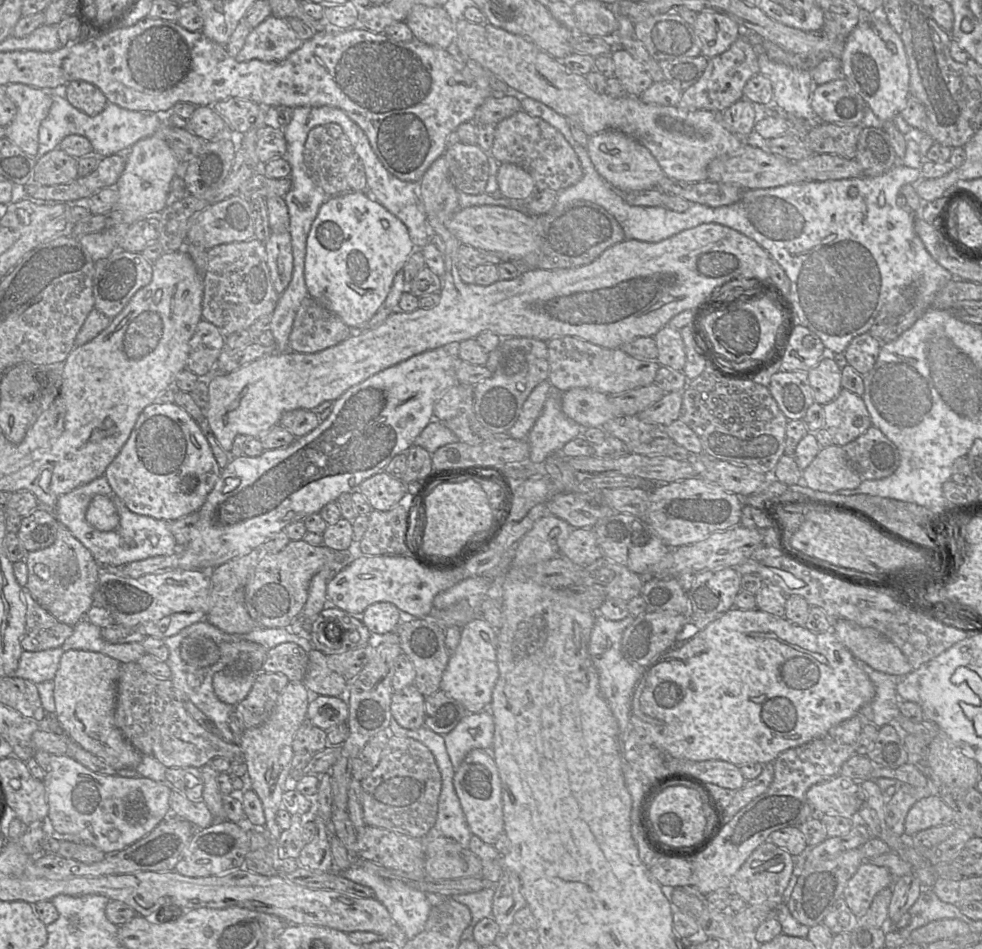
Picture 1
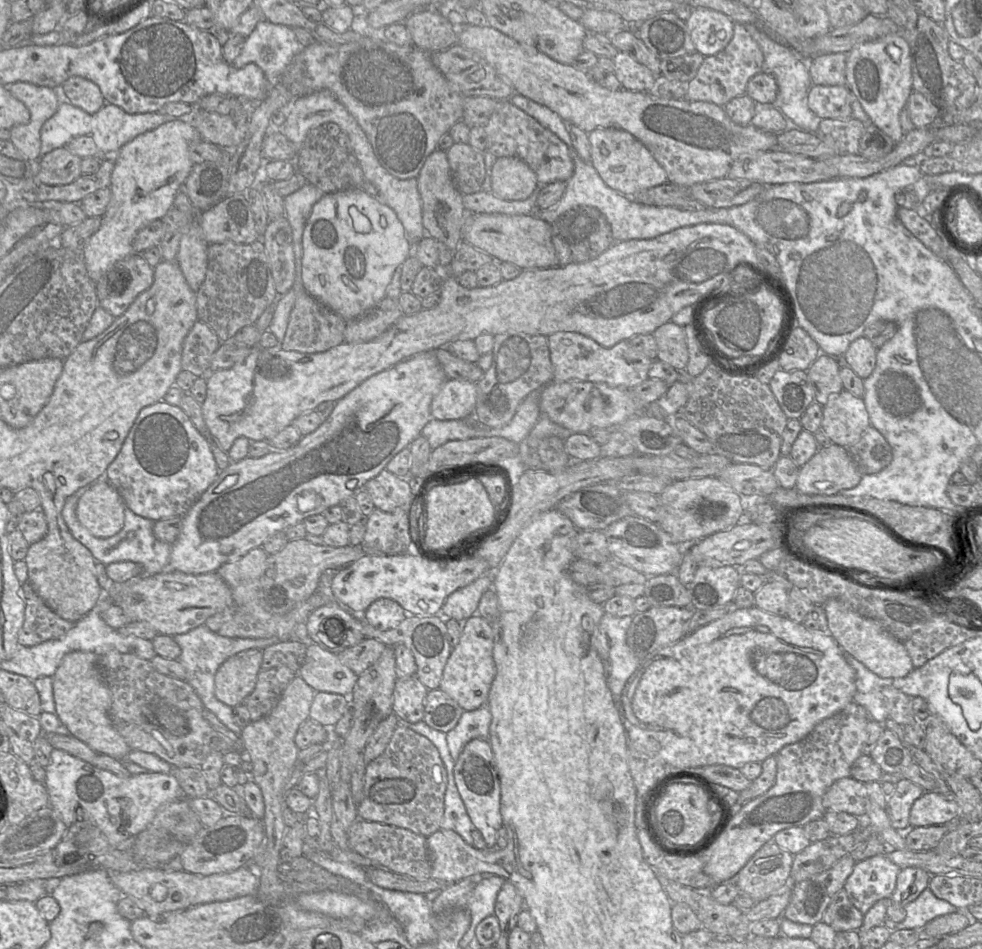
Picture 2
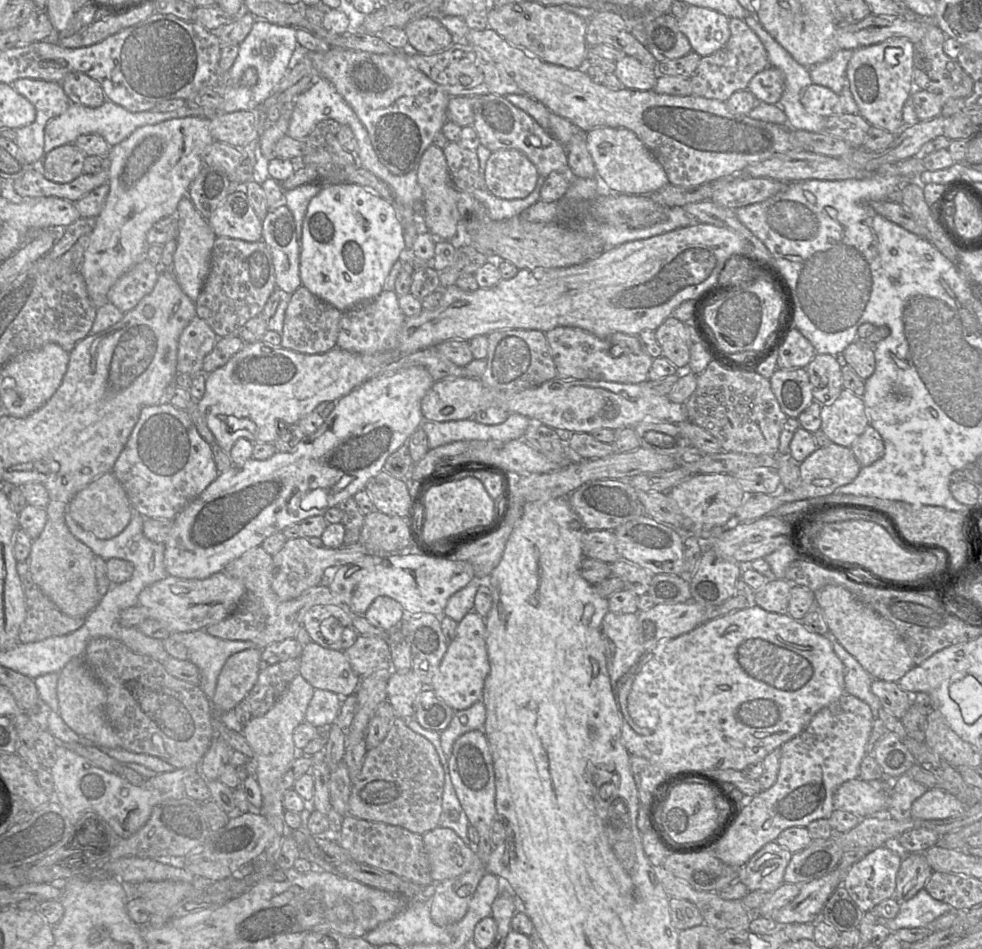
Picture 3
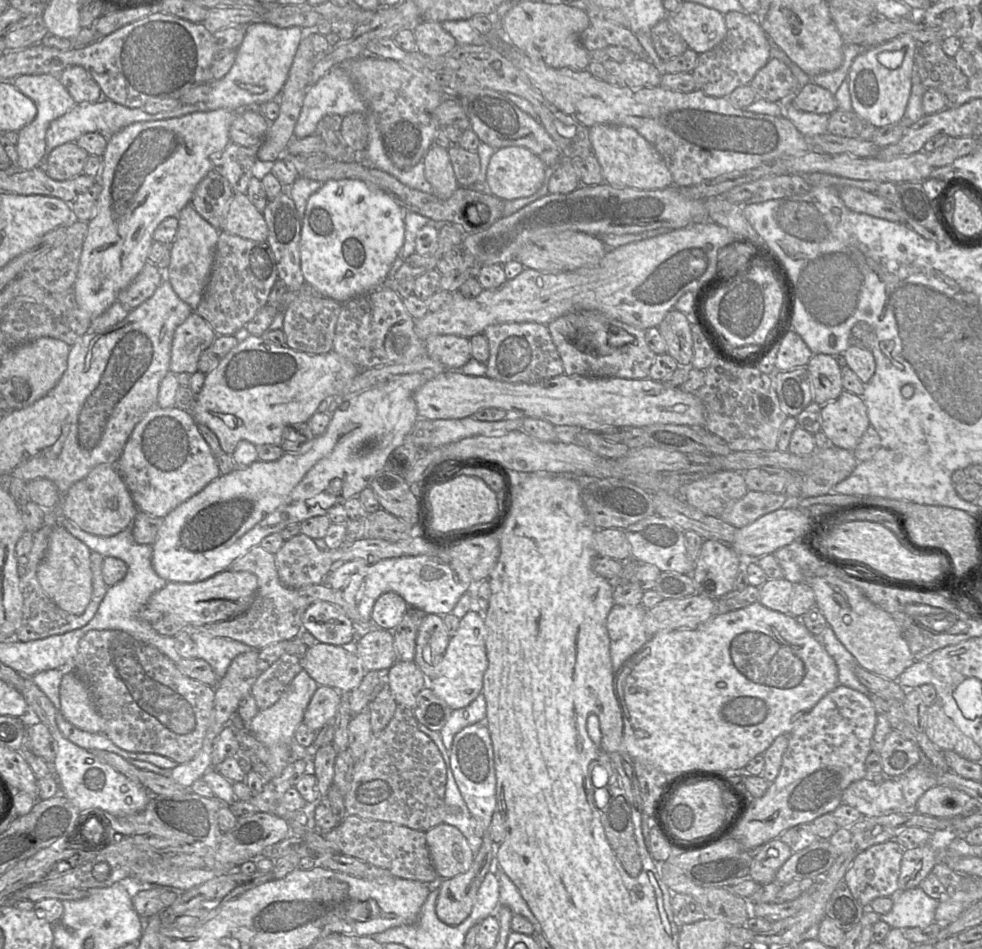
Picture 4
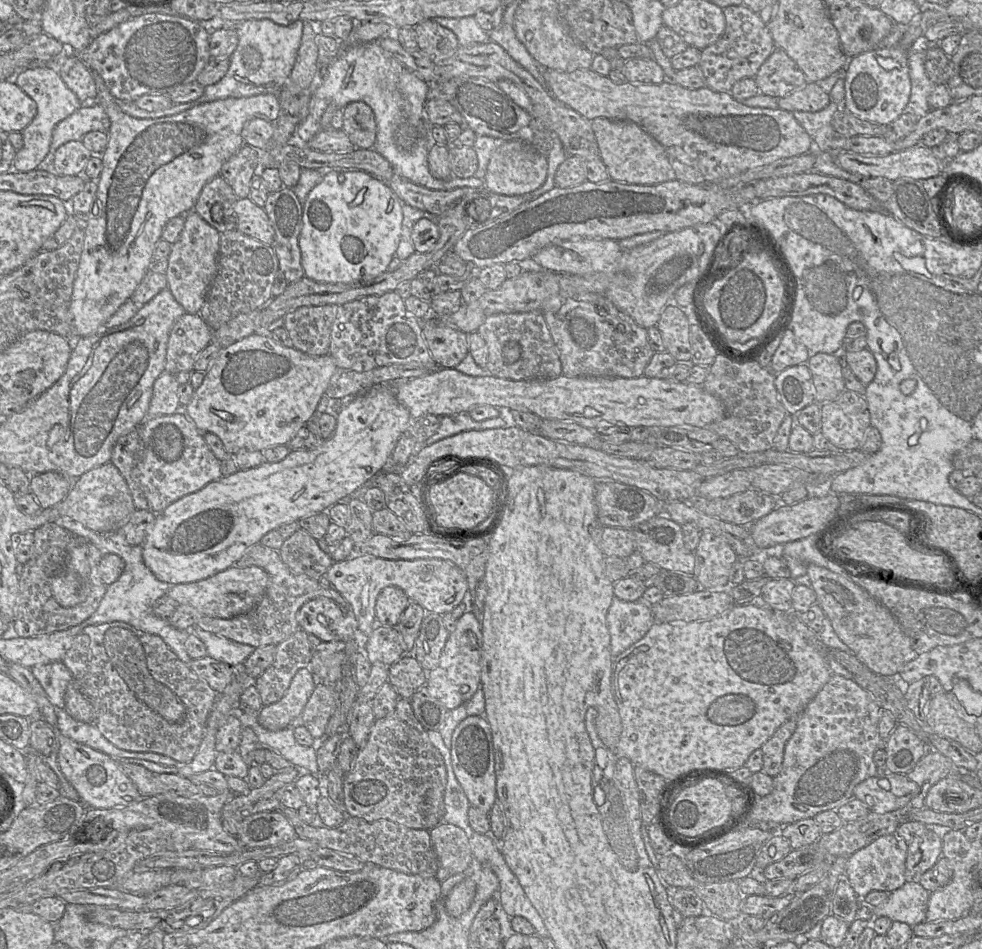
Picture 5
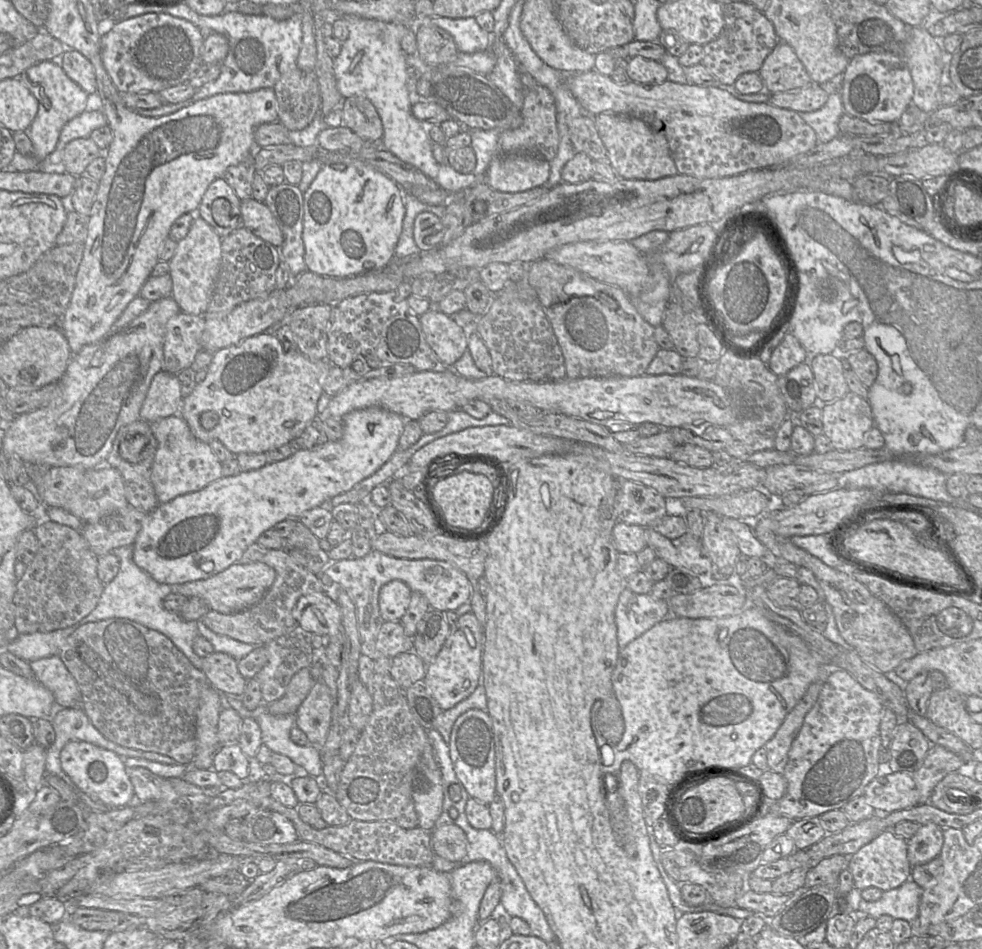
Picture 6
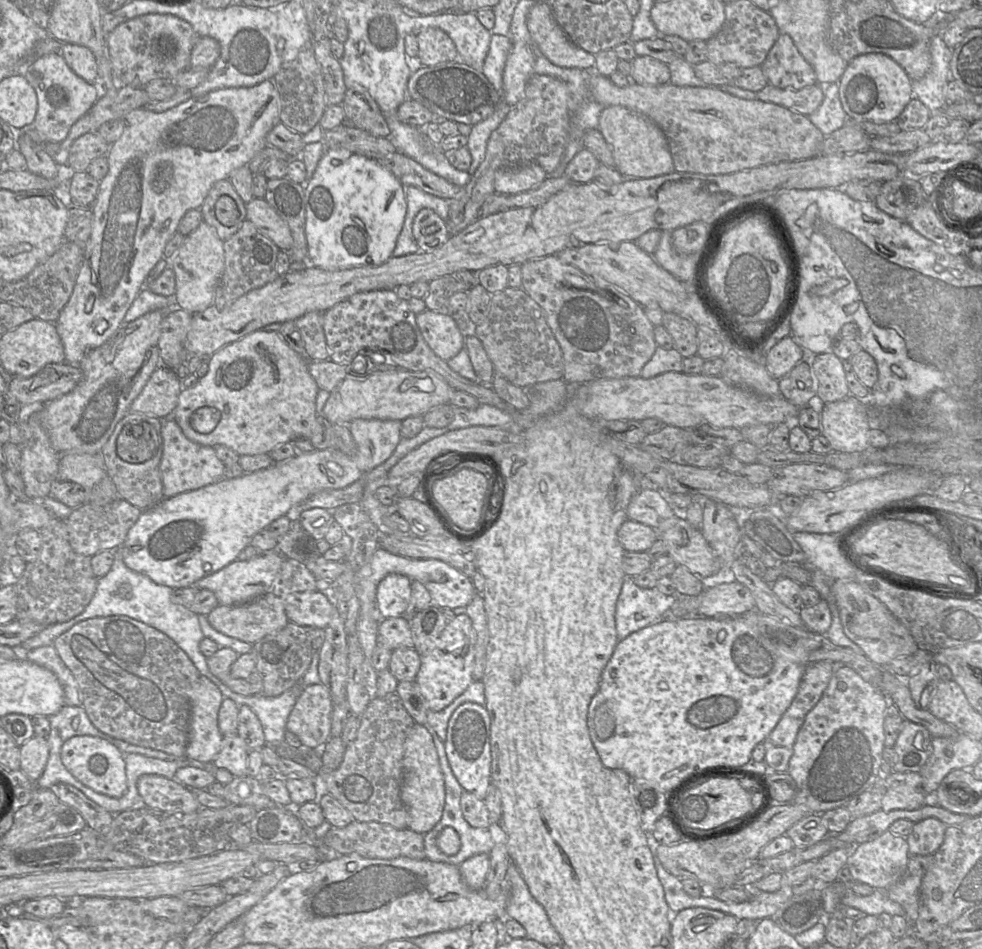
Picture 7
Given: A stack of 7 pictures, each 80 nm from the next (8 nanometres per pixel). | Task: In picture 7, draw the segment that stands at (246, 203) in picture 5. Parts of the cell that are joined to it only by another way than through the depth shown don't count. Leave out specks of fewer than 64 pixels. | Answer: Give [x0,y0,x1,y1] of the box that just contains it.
[246,197,294,251]

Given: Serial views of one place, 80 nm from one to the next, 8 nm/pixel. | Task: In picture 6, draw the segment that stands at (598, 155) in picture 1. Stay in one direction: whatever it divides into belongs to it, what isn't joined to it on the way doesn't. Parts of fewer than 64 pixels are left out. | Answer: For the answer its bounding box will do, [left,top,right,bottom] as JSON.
[594,112,678,180]

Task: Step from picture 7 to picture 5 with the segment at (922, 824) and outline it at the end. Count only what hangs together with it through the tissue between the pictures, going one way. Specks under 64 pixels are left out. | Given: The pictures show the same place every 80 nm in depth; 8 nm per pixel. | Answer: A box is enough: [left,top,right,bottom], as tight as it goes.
[906,828,941,882]

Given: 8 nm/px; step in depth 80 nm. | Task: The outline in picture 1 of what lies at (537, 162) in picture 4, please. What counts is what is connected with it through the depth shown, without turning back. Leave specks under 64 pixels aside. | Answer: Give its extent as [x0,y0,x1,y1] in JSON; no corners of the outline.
[498,163,536,200]

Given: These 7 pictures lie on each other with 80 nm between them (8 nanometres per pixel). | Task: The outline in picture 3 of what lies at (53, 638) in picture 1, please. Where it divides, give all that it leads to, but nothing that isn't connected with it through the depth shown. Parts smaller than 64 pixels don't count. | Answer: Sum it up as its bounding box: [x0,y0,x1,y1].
[19,570,85,643]

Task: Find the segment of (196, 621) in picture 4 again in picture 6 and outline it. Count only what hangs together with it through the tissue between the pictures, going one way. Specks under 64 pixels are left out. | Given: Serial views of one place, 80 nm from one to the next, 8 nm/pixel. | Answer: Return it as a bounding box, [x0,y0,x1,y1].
[172,563,275,614]

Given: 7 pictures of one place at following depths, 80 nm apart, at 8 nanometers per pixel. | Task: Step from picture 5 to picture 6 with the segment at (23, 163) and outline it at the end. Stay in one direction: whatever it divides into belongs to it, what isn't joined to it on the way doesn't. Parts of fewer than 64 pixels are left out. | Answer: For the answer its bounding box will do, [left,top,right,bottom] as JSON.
[7,60,89,172]

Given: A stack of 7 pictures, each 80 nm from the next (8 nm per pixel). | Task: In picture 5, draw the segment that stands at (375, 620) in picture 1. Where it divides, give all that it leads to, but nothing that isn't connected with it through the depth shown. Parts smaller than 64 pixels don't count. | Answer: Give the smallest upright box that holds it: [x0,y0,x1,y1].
[375,586,410,627]

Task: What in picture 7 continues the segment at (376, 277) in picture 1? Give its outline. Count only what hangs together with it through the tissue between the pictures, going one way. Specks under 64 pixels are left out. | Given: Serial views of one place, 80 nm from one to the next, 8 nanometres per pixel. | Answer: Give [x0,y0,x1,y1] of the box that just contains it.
[304,148,407,270]

